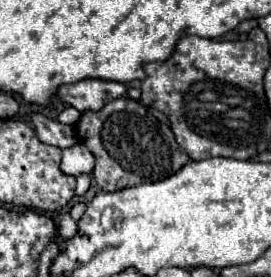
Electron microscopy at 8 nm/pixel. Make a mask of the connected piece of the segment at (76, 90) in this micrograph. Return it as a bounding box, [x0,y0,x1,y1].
[59,79,127,111]

